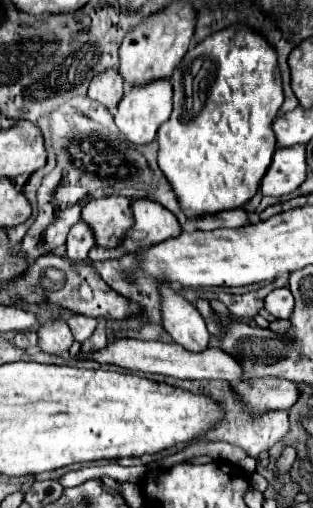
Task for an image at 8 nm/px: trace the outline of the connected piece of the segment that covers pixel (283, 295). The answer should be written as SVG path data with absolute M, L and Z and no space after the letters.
M287 287L275 289L265 297L265 309L275 317L275 319L287 319L293 311L293 295Z

